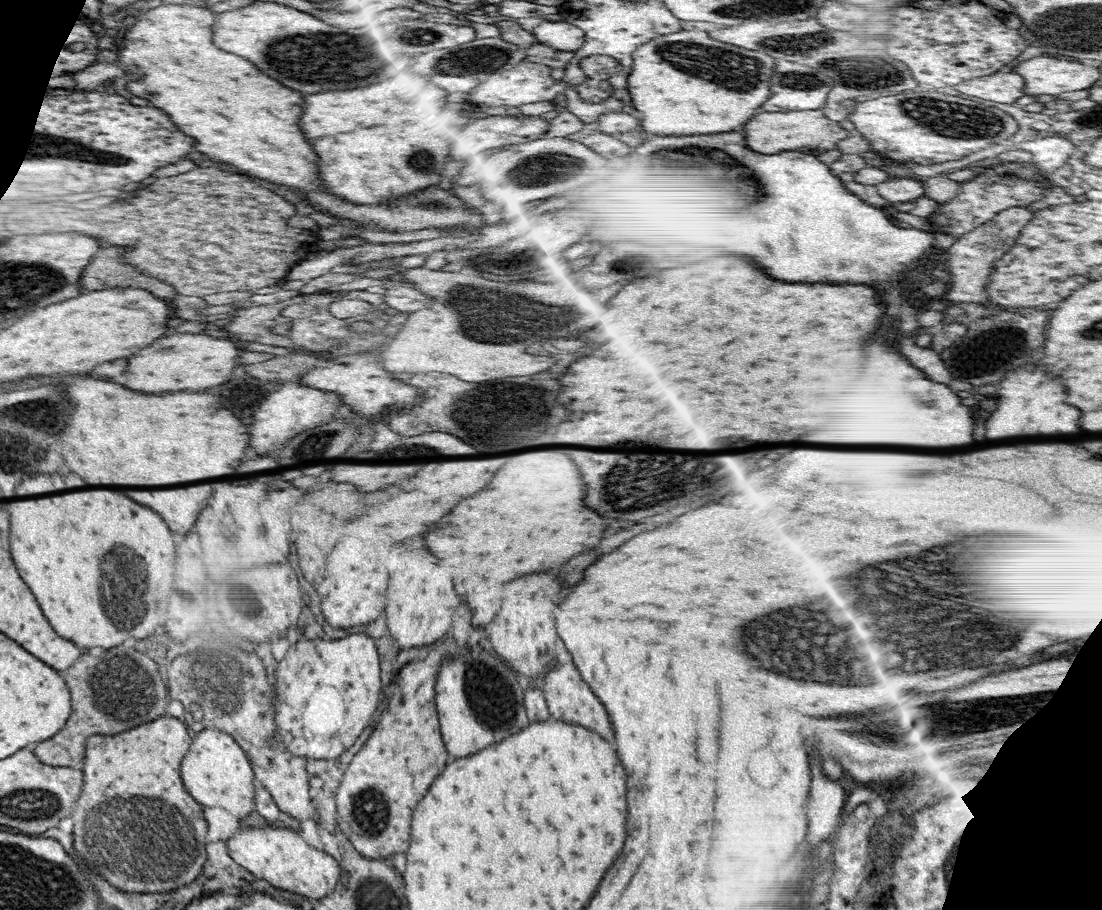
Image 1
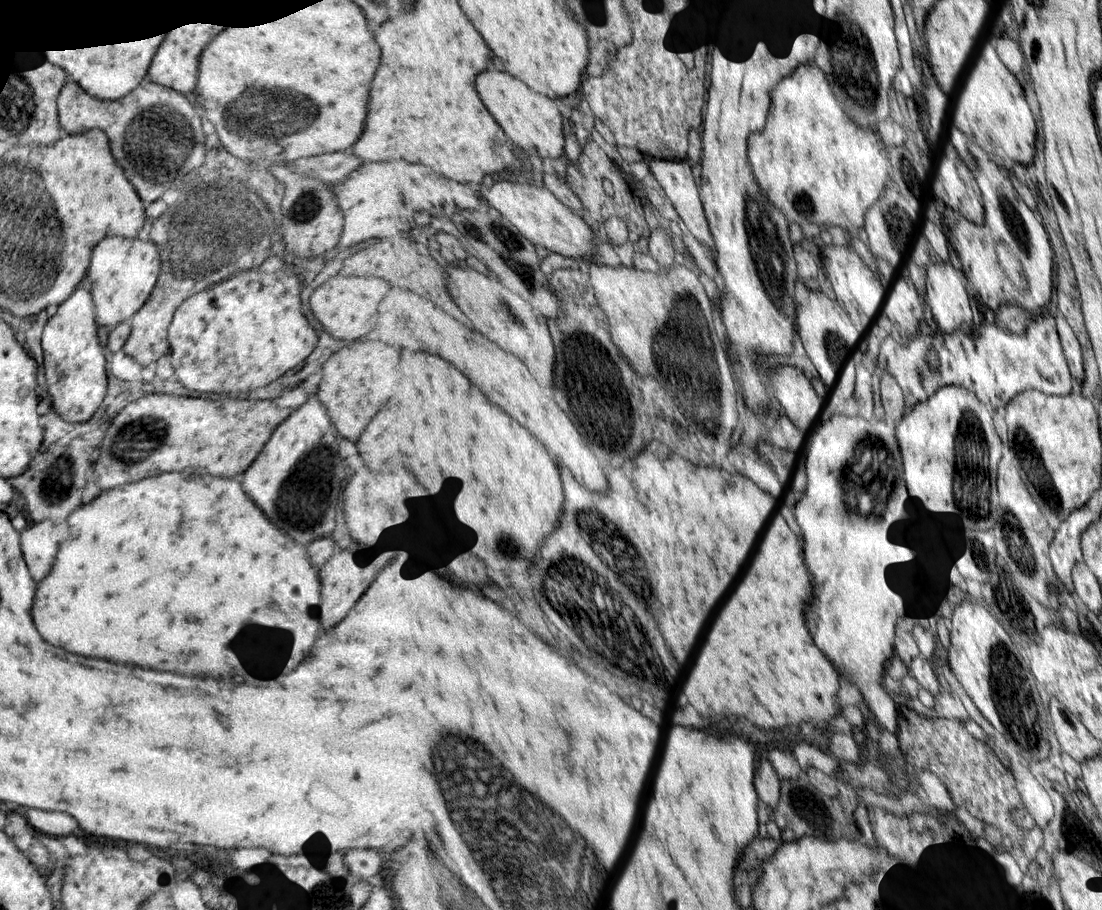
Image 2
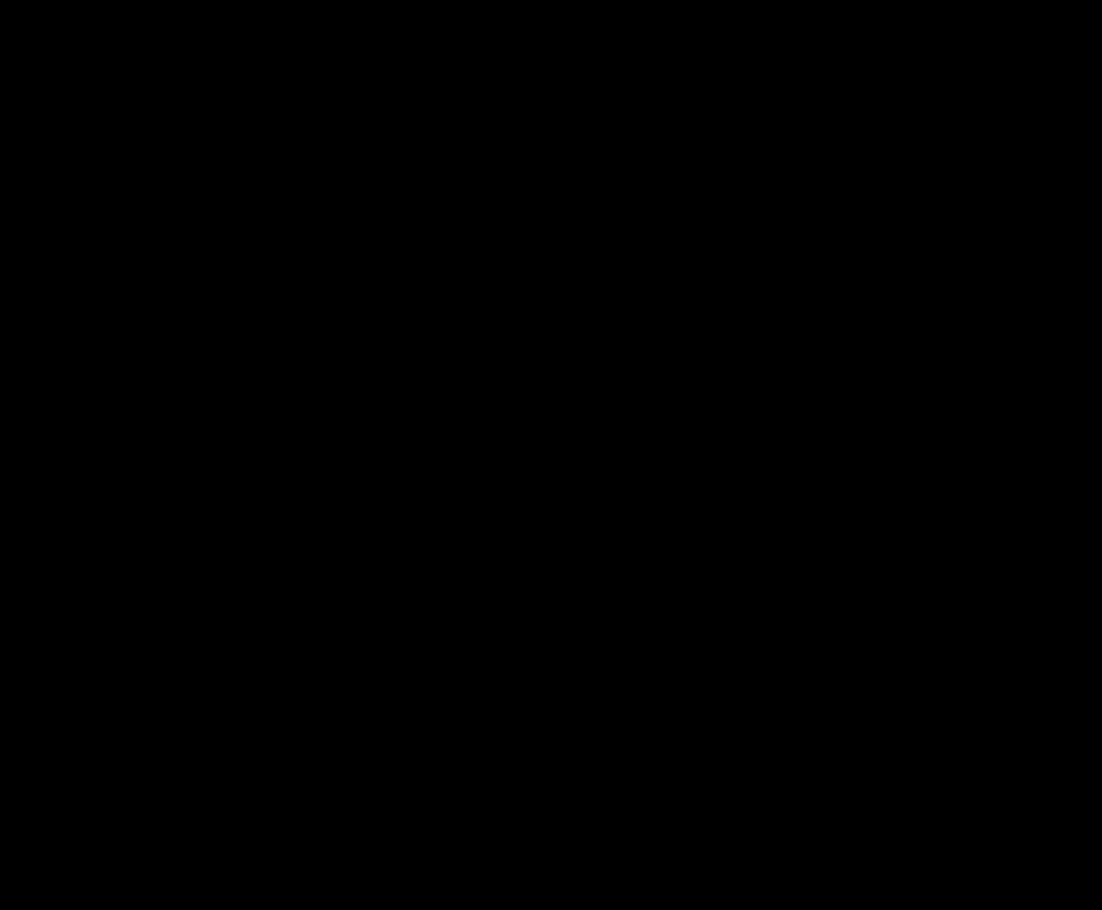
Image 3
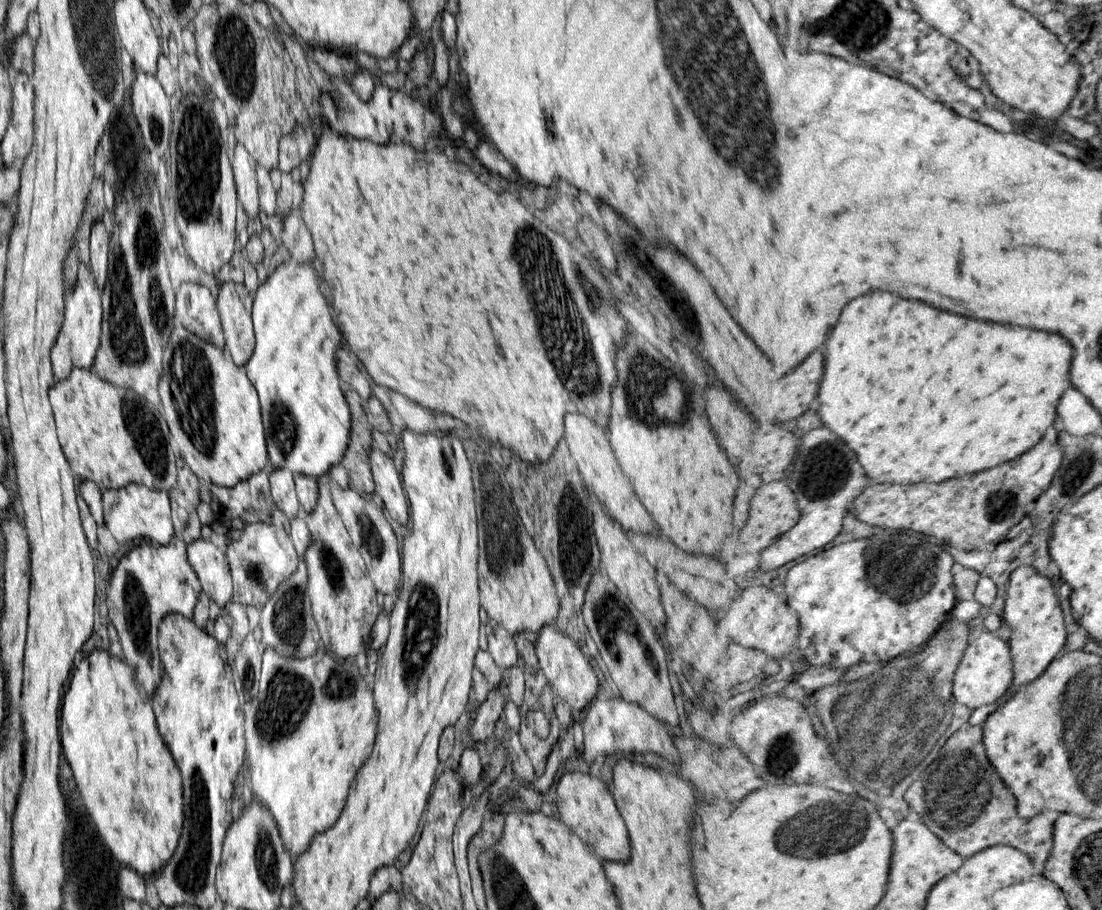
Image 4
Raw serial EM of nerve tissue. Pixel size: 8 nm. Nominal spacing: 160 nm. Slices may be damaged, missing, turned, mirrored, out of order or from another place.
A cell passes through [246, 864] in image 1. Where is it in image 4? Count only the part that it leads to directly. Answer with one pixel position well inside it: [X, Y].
[1032, 609]

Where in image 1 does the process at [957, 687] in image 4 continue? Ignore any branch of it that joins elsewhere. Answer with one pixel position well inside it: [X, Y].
[217, 774]

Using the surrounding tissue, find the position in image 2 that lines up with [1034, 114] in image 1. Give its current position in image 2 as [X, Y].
[1070, 789]

